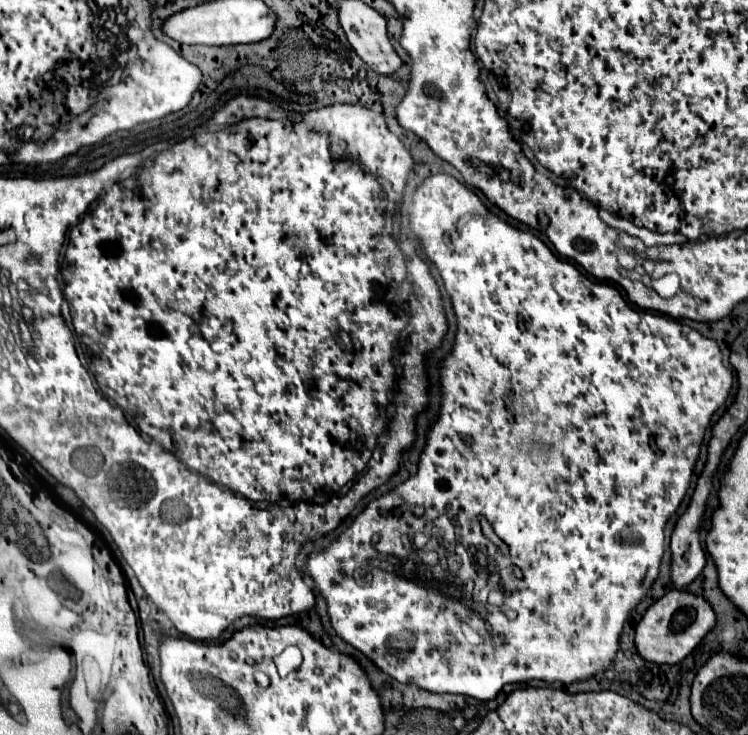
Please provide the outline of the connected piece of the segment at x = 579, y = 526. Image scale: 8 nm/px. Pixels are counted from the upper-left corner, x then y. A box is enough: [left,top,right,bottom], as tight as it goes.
[304,174,732,700]

